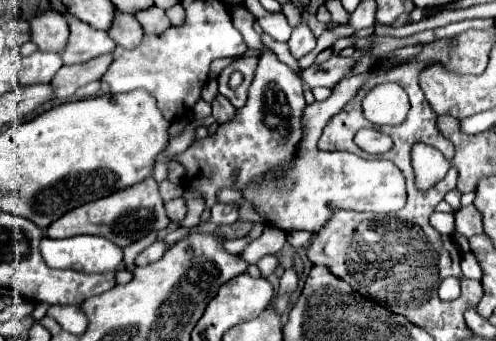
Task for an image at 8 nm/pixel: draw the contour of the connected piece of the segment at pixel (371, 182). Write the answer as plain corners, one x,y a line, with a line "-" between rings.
423,43
409,45
395,49
389,57
383,59
383,53
379,55
377,63
367,69
365,73
347,77
339,81
333,87
333,95
321,103
305,105
301,115
301,131
303,137
297,145
297,151
293,153
291,163
287,165
287,171
269,171
265,175
259,175
251,181
251,185
241,189
241,195
247,203
253,205
253,209
265,217
267,225
273,225
285,233
289,231
309,231
319,233
319,229
341,209
345,211
369,211
369,213
395,213
405,205
405,181
401,171
385,159
361,159
353,153
343,151
321,151
317,147
319,131
323,131
325,123
331,115
339,113
343,105
357,95
357,91
367,83
369,75
375,71
391,71
395,65
403,65
407,59
417,57
423,51

